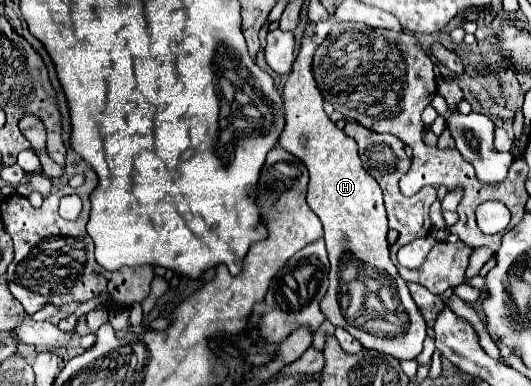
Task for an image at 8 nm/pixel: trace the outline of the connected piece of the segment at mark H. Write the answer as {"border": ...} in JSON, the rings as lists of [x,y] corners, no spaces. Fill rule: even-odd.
{"border":[[[309,21],[307,31],[301,43],[299,57],[293,63],[293,71],[287,77],[283,97],[285,97],[285,131],[279,139],[279,145],[287,149],[289,153],[297,155],[309,169],[309,191],[307,191],[307,203],[315,211],[315,215],[321,219],[323,229],[325,229],[325,243],[327,243],[327,253],[331,261],[331,271],[329,271],[329,289],[327,295],[321,301],[321,311],[323,315],[335,325],[347,329],[365,349],[375,349],[387,355],[393,355],[395,359],[415,359],[421,349],[423,341],[427,337],[425,329],[427,323],[419,311],[419,307],[413,303],[413,297],[409,293],[407,281],[403,279],[389,259],[389,243],[387,243],[387,215],[383,207],[383,195],[379,183],[363,169],[361,159],[357,155],[357,143],[347,137],[343,131],[335,127],[335,123],[327,117],[323,111],[323,99],[321,93],[317,91],[317,85],[313,83],[311,75],[311,61],[313,61],[313,51],[317,45],[311,39],[315,25]],[[343,259],[353,259],[361,261],[365,265],[371,265],[375,269],[385,271],[389,277],[395,279],[397,283],[397,293],[403,303],[403,309],[409,315],[409,331],[401,337],[375,337],[371,333],[365,333],[353,325],[349,325],[341,313],[339,307],[339,269]]]}

